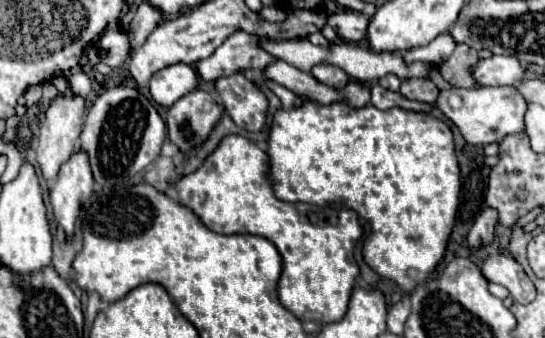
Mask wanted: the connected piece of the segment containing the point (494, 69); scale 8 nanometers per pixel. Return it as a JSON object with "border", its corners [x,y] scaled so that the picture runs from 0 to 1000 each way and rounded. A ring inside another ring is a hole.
{"border":[[[899,166],[870,189],[866,225],[881,254],[939,254],[958,237],[961,195],[947,172]]]}

